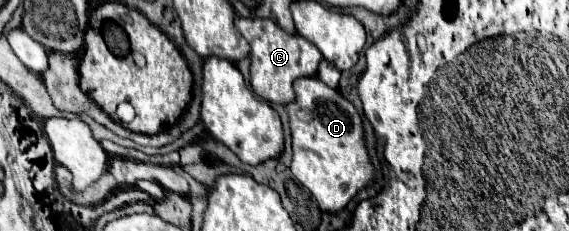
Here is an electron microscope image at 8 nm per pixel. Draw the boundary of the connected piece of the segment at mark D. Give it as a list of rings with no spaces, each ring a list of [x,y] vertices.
[[[297,78],[293,88],[297,98],[287,104],[293,136],[291,172],[313,194],[321,210],[337,214],[375,178],[375,168],[365,146],[363,122],[355,106],[319,78]]]

